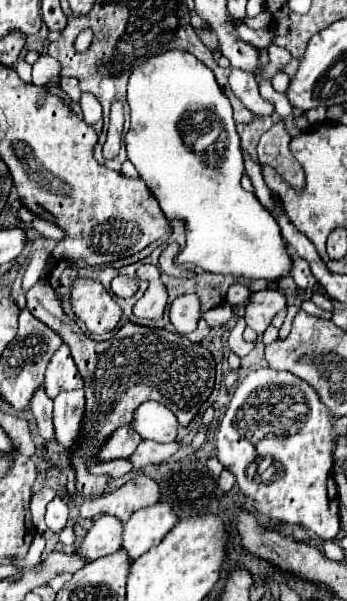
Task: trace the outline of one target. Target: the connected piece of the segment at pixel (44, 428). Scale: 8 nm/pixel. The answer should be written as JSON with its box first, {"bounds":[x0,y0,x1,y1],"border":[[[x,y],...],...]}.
{"bounds":[31,386,53,440],"border":[[[45,386],[37,388],[35,396],[31,398],[31,410],[33,410],[33,416],[37,420],[37,426],[39,426],[39,434],[43,440],[53,440],[53,400],[47,396],[45,392]]]}

